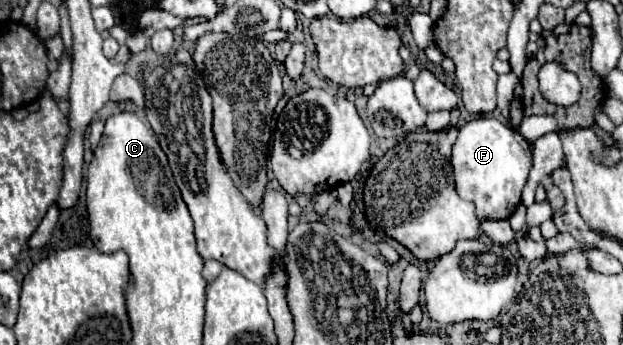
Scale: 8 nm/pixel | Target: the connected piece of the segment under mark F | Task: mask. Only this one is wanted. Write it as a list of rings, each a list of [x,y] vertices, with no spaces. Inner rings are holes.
[[[478,117],[458,129],[458,139],[452,147],[452,167],[458,195],[476,205],[478,217],[508,219],[522,199],[522,189],[532,167],[532,145],[502,121]]]

